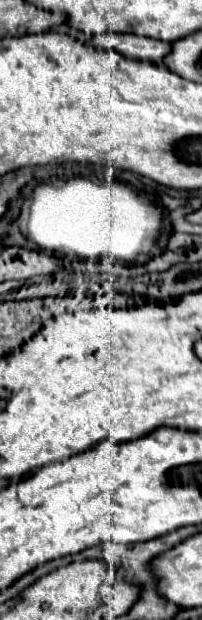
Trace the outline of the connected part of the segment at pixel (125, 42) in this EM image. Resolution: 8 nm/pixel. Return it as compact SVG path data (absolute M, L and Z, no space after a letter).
M103 33L93 37L91 45L99 45L101 49L117 49L127 57L147 59L153 63L161 63L161 59L165 59L165 55L169 55L171 51L171 43L135 33Z

